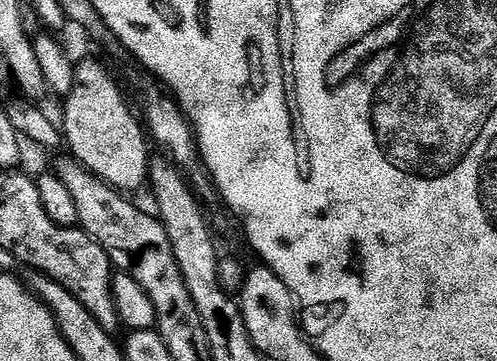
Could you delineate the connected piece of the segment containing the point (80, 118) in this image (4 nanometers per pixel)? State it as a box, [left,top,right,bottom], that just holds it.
[61,61,148,194]

